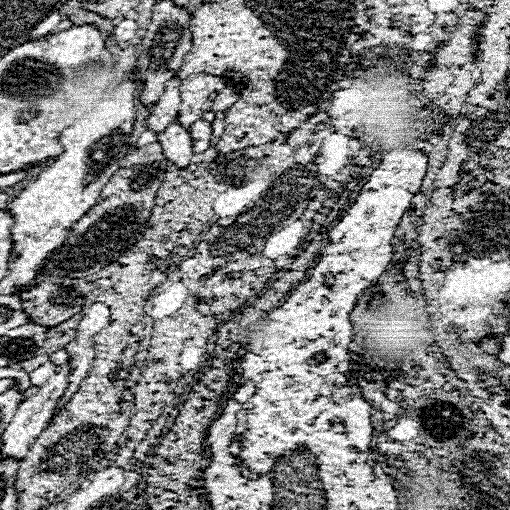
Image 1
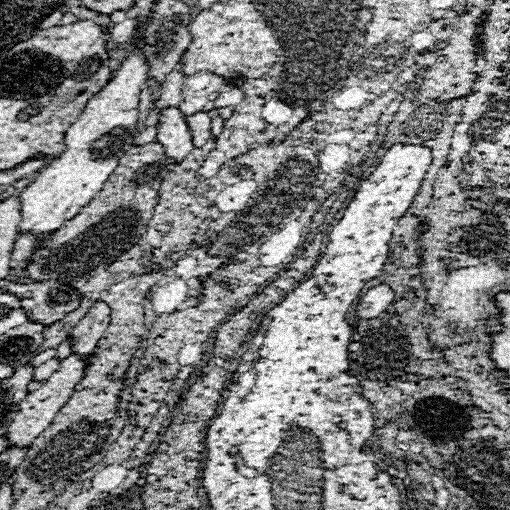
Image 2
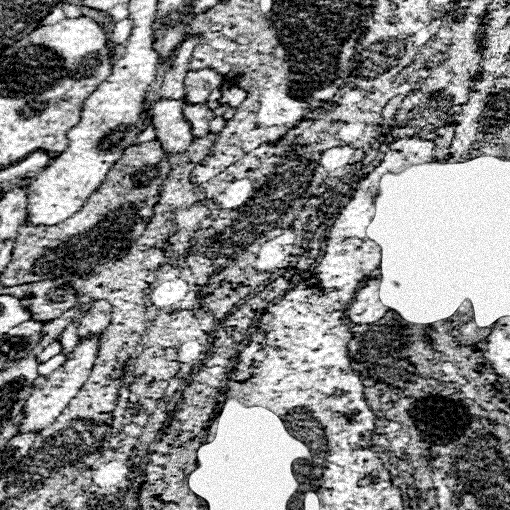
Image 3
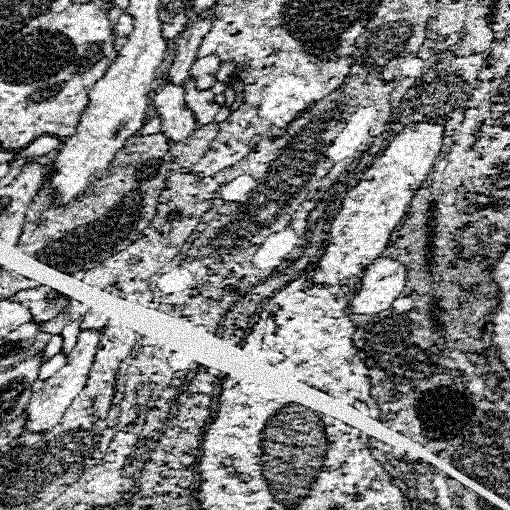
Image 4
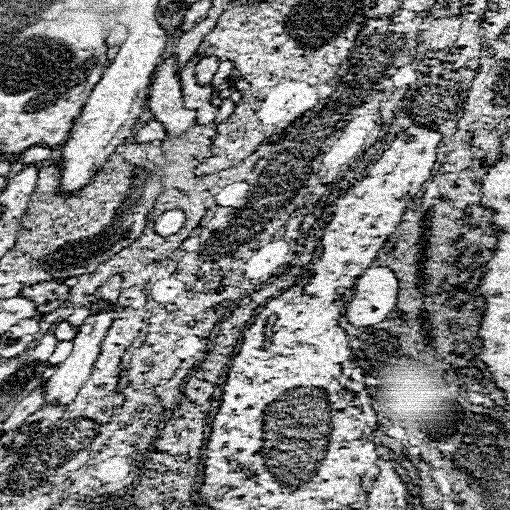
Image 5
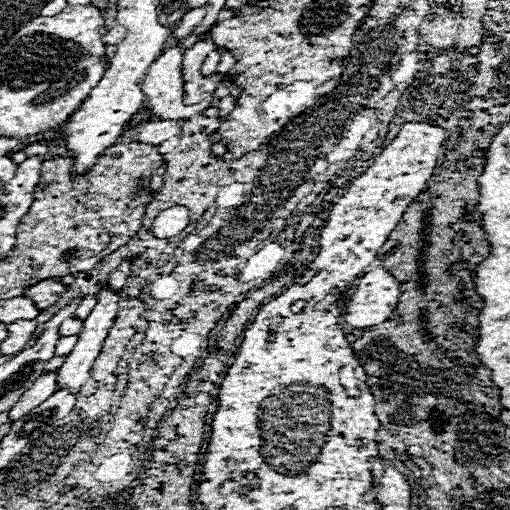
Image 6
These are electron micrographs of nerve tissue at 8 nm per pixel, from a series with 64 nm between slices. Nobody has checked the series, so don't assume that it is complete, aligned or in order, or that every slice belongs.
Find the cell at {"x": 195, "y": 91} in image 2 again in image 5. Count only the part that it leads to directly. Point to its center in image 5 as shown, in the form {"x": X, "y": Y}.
{"x": 206, "y": 70}

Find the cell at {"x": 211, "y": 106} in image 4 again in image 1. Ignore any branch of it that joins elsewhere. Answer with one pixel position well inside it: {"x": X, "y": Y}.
{"x": 201, "y": 132}

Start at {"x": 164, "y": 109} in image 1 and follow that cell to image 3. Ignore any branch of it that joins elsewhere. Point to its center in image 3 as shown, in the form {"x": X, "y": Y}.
{"x": 173, "y": 88}

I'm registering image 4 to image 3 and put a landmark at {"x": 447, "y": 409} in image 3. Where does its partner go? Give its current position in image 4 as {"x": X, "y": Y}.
{"x": 451, "y": 402}

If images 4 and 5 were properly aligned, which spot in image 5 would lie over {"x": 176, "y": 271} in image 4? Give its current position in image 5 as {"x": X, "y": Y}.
{"x": 170, "y": 281}

